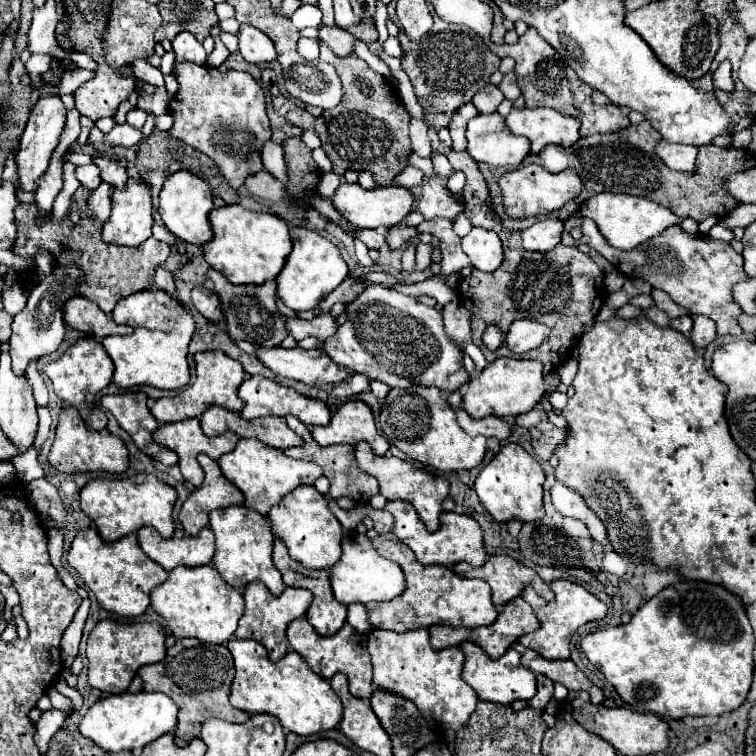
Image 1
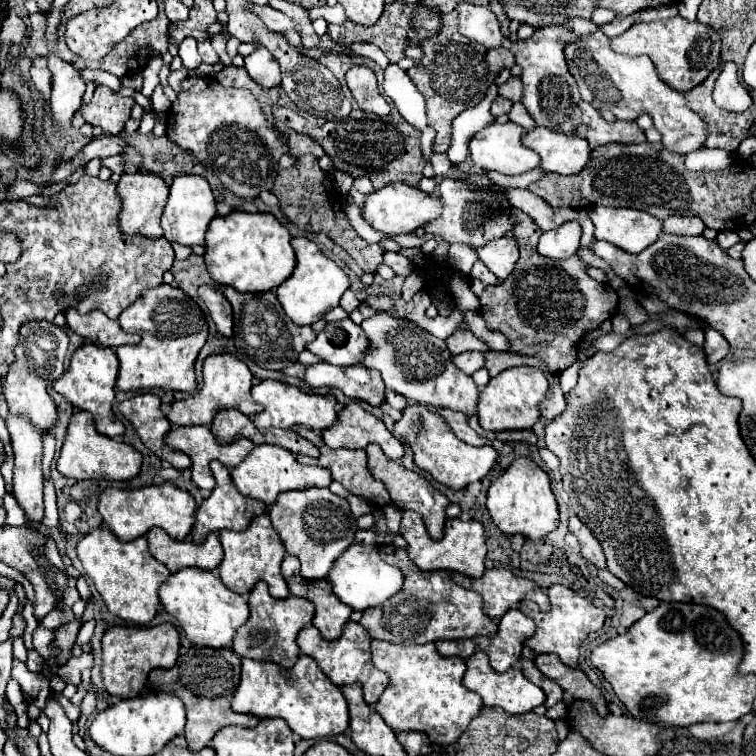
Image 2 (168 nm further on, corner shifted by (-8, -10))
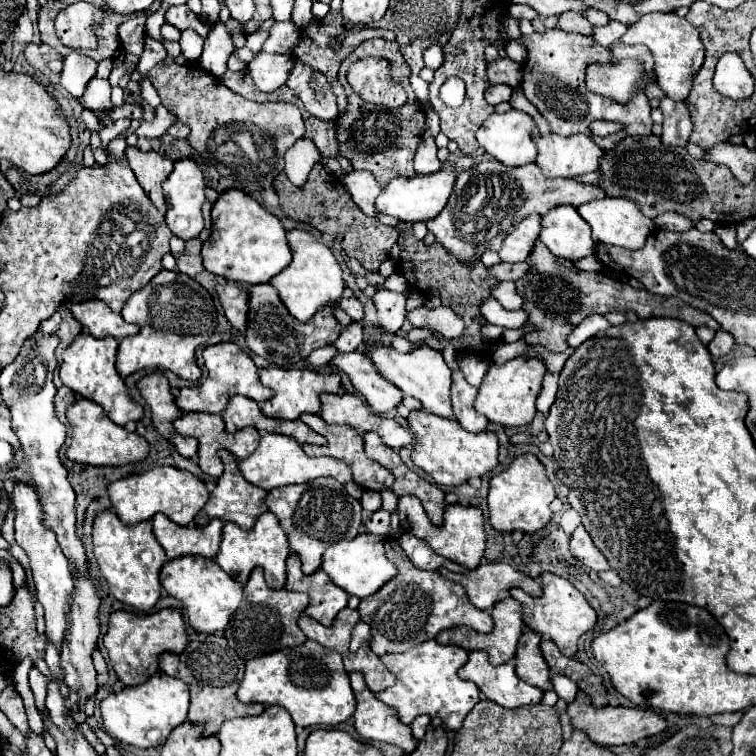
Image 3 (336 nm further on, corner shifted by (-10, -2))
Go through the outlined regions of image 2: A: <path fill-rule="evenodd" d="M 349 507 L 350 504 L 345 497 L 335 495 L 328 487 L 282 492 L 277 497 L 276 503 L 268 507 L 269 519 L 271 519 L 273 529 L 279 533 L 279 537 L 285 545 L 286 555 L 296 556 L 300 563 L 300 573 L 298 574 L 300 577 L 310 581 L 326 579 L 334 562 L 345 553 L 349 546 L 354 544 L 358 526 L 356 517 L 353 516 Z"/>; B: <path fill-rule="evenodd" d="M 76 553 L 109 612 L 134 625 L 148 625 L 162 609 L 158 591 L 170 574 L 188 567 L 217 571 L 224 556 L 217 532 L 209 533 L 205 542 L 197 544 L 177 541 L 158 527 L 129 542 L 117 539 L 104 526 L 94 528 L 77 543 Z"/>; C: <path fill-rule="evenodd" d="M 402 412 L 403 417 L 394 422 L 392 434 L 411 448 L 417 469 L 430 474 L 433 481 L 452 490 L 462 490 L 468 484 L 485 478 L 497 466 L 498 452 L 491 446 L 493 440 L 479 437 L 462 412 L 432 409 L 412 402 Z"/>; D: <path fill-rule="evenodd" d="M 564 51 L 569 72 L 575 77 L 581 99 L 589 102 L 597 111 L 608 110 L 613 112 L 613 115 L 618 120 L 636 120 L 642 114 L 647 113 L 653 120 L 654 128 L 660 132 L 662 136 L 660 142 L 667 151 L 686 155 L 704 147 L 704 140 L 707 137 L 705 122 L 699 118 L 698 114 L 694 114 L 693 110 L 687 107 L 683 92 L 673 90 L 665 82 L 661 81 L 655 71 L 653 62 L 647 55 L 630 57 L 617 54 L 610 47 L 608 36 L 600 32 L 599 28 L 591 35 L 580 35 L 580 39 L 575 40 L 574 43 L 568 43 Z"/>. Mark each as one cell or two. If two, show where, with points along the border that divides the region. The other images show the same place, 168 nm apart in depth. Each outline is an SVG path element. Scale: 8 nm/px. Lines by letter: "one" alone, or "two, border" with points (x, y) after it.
A: one
B: two, border (146, 535), (148, 551), (172, 572)
C: two, border (436, 409), (436, 413), (461, 440), (471, 445), (484, 445), (487, 443), (490, 445)
D: one

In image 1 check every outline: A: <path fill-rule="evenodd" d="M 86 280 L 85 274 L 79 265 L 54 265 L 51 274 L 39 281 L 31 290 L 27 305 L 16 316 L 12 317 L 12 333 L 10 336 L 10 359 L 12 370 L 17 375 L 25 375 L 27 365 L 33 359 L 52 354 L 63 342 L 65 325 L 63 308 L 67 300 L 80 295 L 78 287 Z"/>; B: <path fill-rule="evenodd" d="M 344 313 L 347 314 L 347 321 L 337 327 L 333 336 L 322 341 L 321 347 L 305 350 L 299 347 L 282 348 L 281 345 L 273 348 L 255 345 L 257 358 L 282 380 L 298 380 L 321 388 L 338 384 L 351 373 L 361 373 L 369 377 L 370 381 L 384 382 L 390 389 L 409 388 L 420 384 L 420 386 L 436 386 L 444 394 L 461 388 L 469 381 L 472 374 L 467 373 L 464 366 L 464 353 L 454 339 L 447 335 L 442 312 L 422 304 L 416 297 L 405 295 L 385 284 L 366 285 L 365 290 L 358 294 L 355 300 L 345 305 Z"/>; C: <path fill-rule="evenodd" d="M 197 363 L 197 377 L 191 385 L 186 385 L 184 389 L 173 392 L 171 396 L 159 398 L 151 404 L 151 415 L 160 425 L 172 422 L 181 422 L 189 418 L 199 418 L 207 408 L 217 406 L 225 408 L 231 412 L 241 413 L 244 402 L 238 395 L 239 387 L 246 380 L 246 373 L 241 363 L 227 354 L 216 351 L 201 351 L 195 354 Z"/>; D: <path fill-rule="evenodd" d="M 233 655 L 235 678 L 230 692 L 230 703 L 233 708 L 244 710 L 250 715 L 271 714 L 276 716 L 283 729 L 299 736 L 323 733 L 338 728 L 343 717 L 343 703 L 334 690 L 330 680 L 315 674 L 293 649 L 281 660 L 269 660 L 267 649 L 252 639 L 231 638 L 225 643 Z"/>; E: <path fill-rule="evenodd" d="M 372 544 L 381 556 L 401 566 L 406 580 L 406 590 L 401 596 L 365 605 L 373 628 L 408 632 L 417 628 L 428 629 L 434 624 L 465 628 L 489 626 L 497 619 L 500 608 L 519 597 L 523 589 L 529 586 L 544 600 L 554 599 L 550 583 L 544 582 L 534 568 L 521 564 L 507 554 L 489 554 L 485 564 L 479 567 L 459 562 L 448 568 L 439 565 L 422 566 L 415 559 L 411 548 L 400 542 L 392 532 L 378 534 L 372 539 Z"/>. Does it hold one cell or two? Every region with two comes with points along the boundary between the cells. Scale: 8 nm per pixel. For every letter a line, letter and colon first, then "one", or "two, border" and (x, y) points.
A: one
B: two, border (320, 348), (337, 364), (347, 367), (352, 372)
C: one
D: one
E: two, border (452, 568), (458, 575), (482, 579), (490, 588), (491, 601), (499, 609)

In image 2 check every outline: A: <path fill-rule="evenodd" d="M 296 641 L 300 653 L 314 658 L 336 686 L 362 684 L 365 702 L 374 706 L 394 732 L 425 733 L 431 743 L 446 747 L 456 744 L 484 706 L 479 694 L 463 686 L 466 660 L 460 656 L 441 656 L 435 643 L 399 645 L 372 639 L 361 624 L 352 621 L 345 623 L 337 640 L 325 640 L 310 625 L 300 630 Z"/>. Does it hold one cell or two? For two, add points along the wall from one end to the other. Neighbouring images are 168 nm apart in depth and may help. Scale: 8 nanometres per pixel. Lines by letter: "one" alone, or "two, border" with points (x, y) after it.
A: two, border (371, 638), (369, 645), (371, 661), (389, 679), (374, 705)

